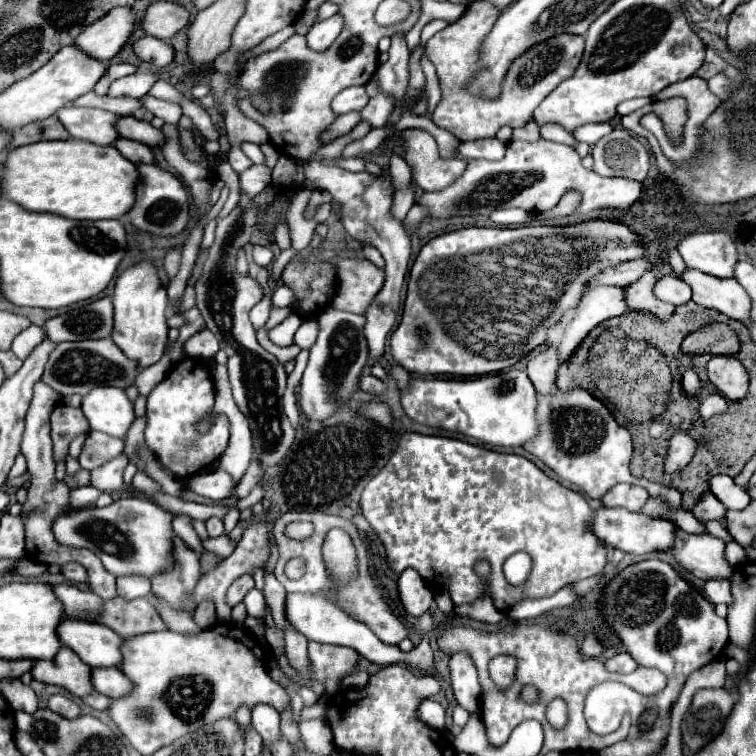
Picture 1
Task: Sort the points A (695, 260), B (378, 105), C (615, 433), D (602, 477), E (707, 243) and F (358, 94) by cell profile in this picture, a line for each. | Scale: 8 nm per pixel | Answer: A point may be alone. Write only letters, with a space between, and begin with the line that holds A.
A E
B
C D
F

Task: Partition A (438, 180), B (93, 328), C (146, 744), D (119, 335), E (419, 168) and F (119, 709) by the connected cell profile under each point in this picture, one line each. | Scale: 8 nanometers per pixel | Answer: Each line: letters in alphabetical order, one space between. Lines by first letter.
A E
B
C F
D

